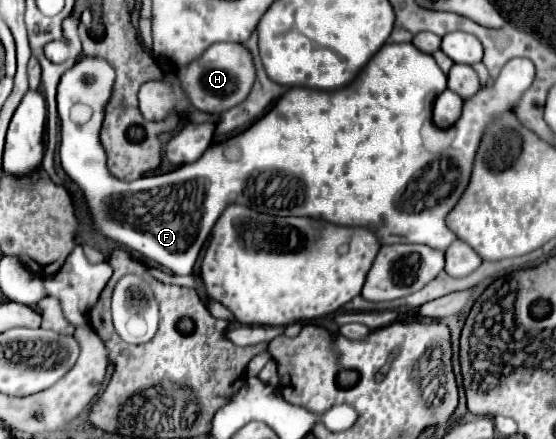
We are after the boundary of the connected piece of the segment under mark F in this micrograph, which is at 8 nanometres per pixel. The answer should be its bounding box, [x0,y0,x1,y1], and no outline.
[57,44,535,276]

